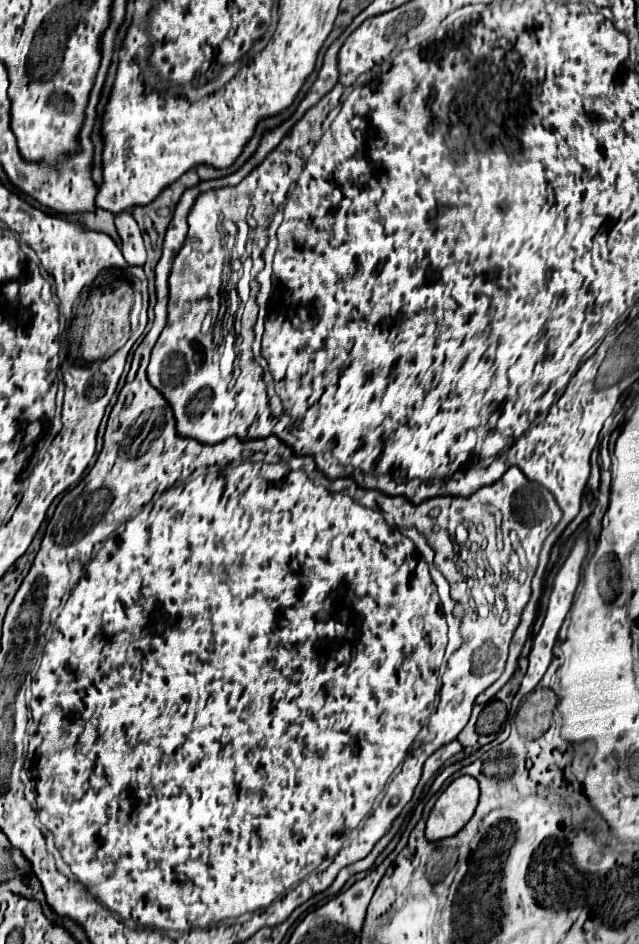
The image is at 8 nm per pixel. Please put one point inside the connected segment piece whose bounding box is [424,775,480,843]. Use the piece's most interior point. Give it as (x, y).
(455, 807)

